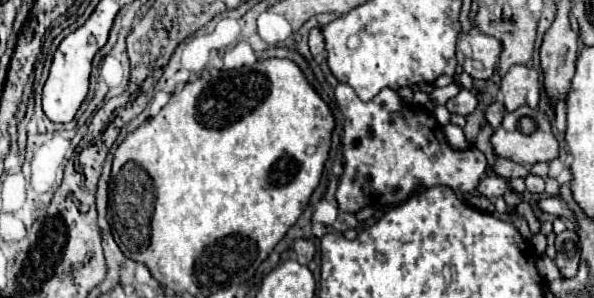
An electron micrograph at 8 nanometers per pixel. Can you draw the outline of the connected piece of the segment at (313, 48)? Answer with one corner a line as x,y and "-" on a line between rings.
312,28
310,30
310,52
314,58
322,58
324,56
324,36
322,36
322,30
320,28

